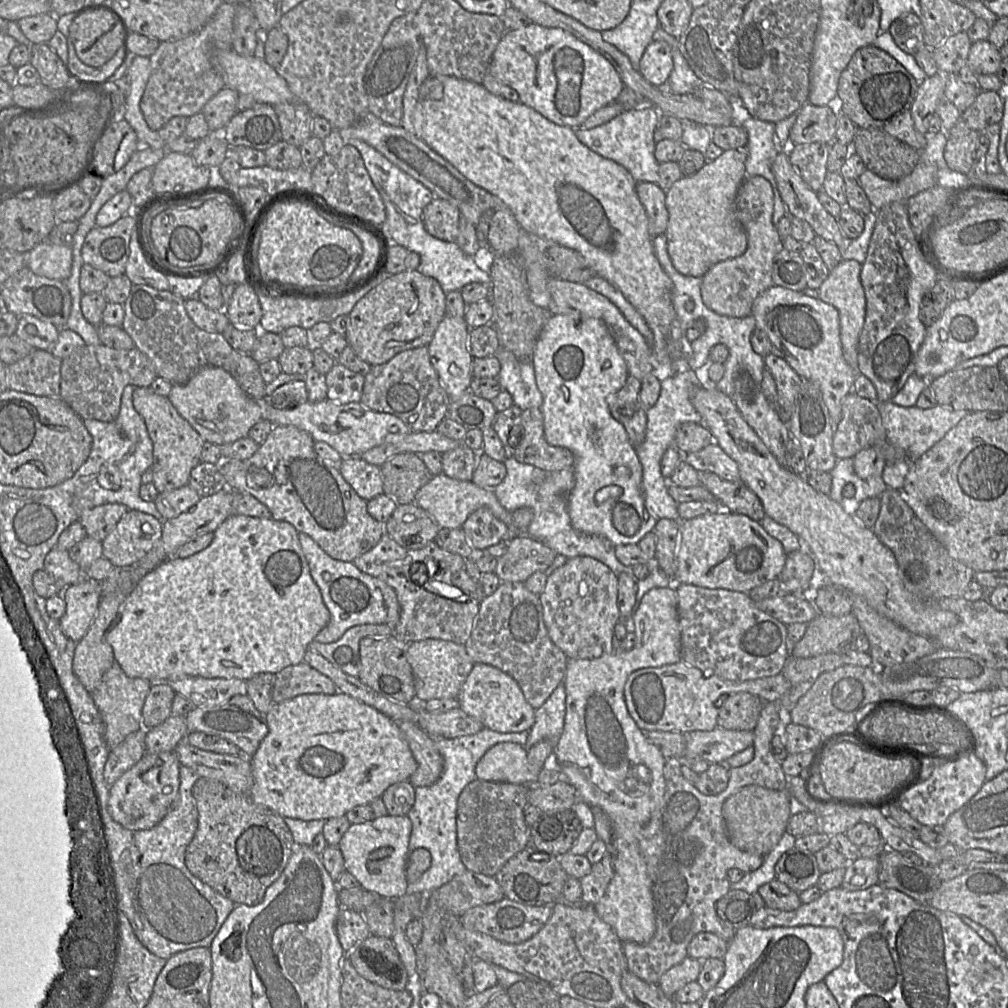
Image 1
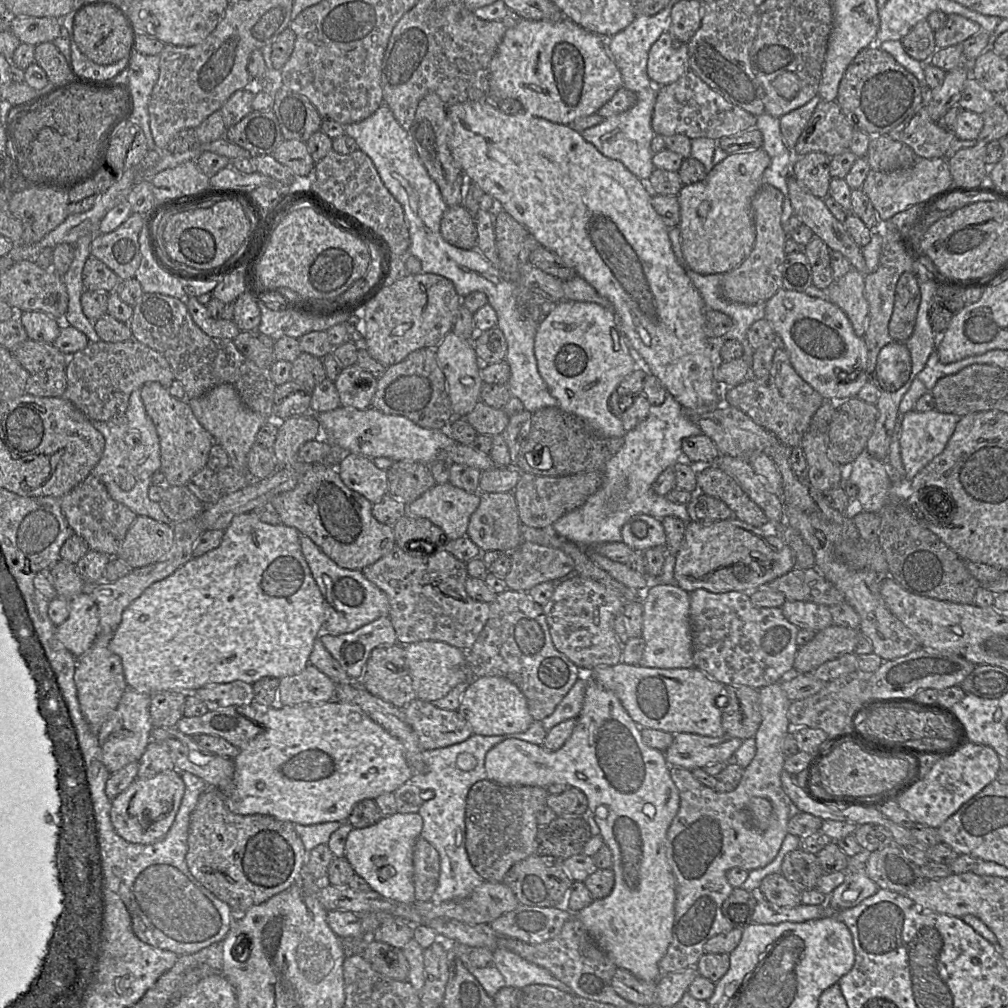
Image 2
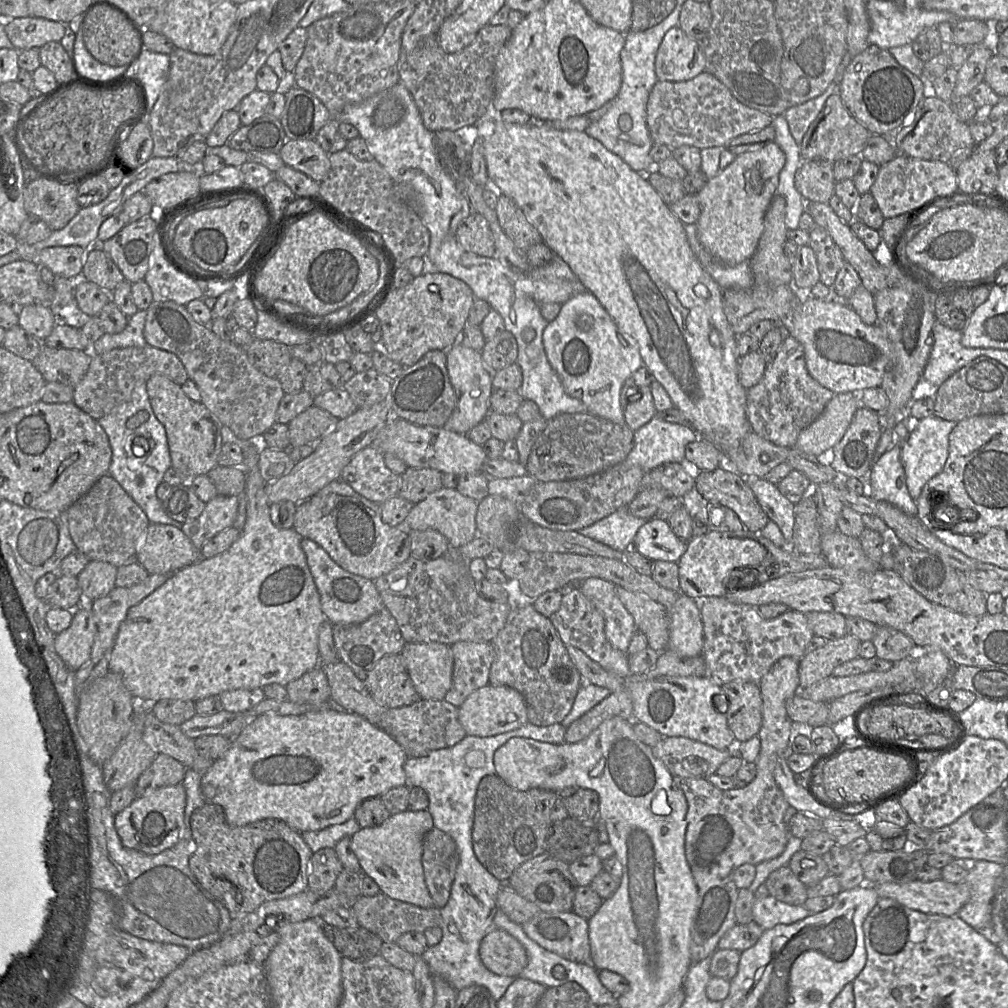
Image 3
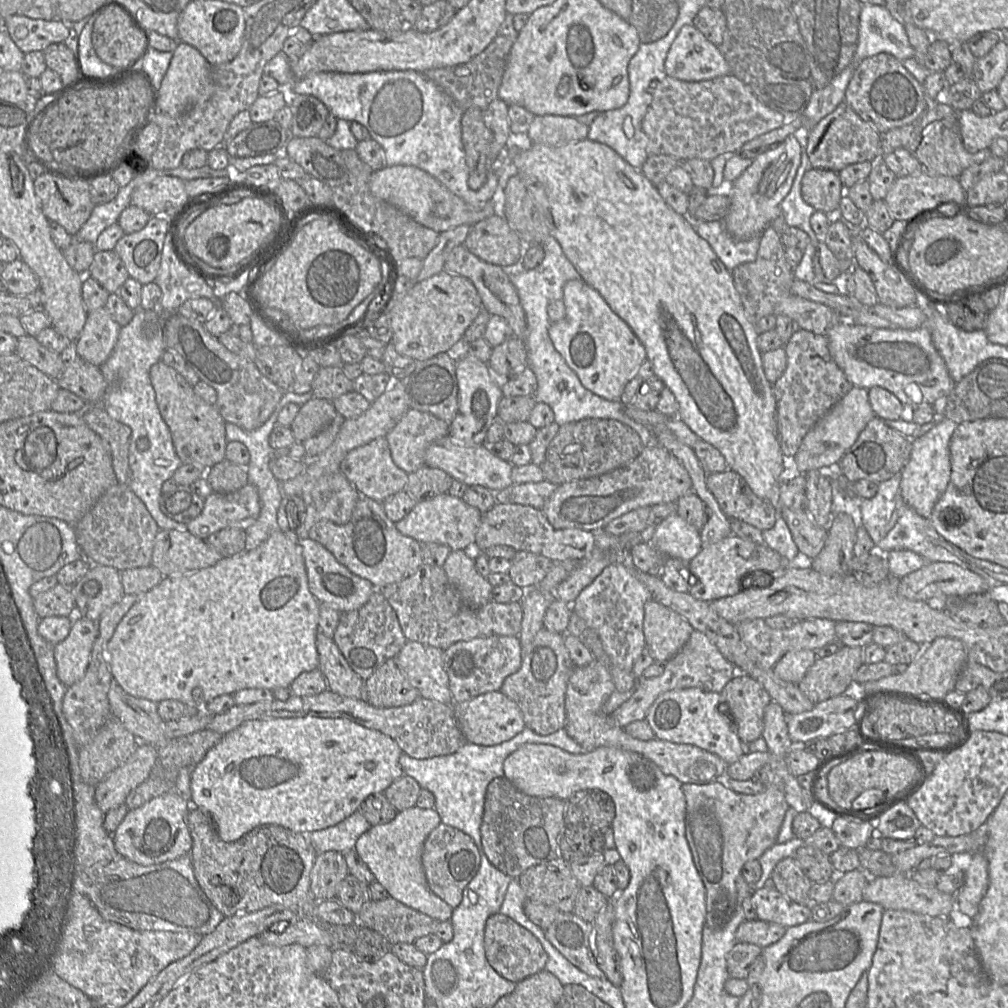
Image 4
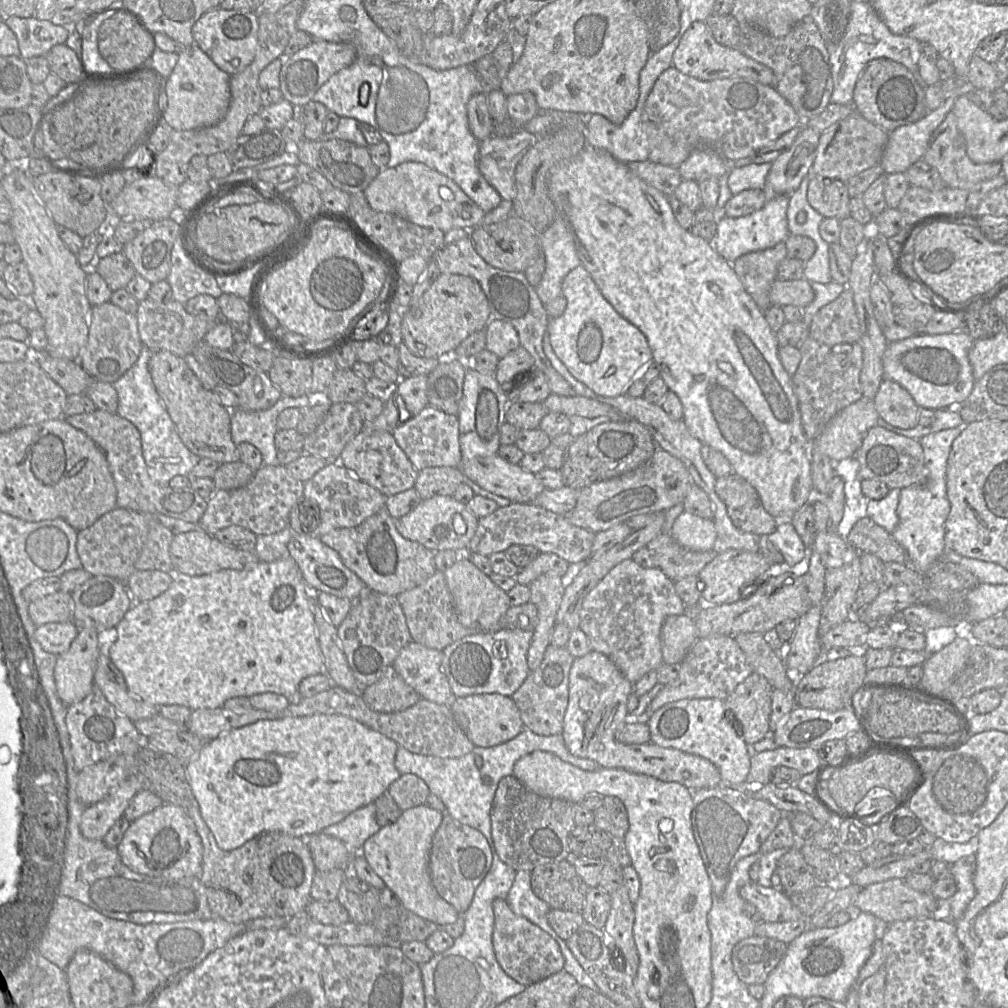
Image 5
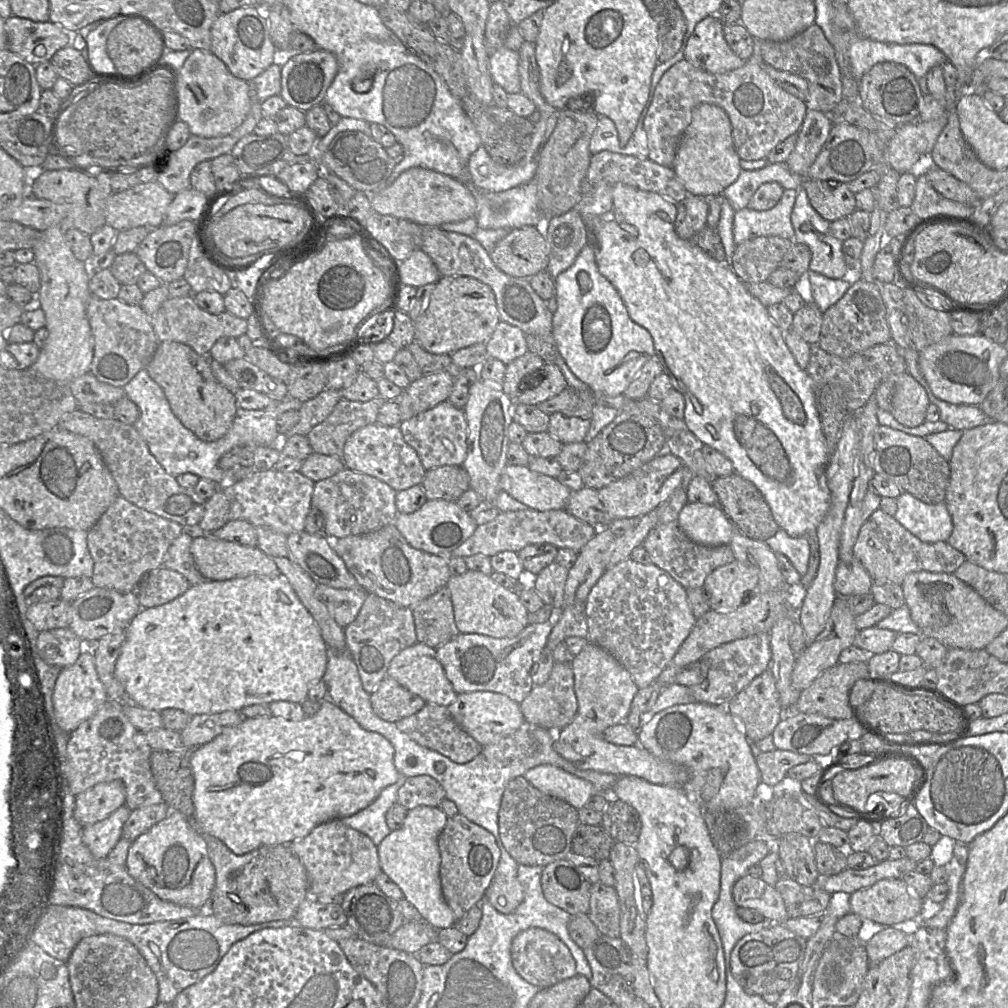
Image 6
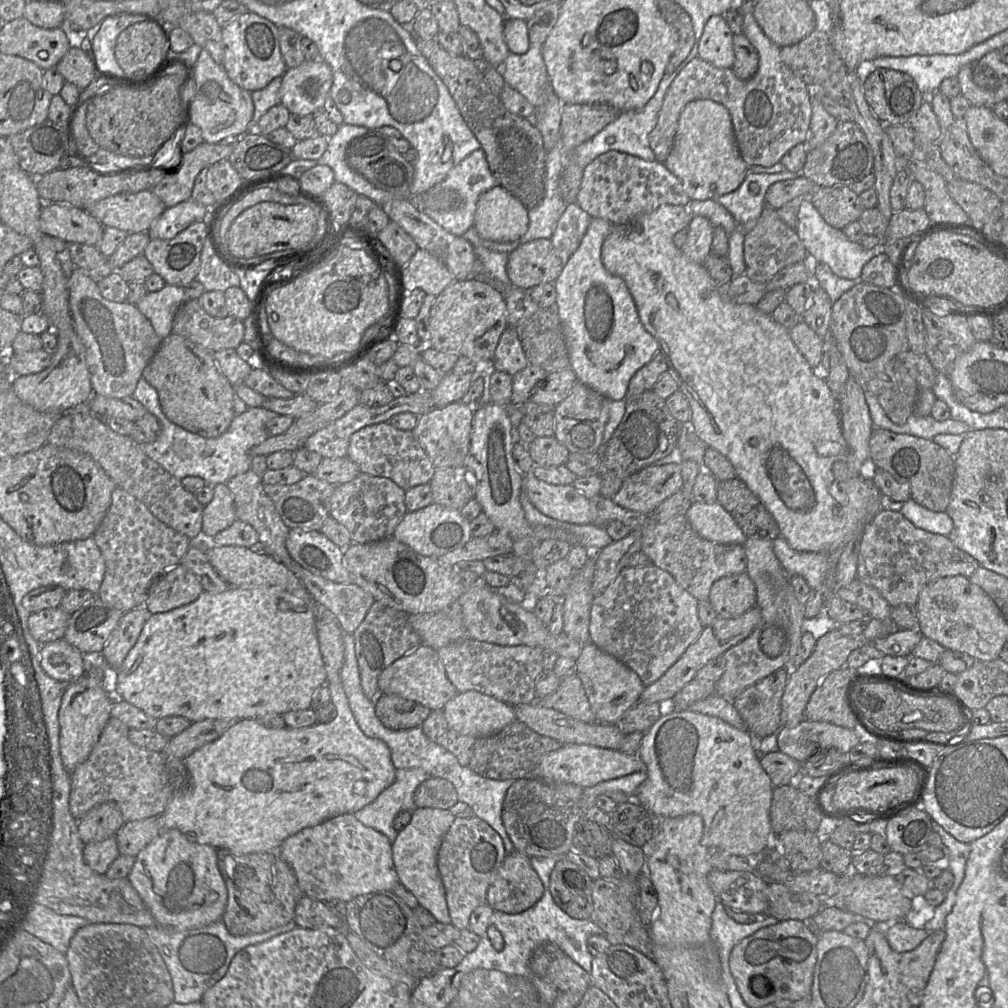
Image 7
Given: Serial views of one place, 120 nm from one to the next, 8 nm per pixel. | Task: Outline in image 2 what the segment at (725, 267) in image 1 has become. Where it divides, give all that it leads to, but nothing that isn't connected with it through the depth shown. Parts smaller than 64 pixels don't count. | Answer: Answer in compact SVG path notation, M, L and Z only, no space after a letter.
M763 184L752 199L752 212L756 238L750 255L735 269L723 273L721 295L739 304L765 303L783 288L782 266L786 254L785 240L788 237L781 224L784 196L777 188Z

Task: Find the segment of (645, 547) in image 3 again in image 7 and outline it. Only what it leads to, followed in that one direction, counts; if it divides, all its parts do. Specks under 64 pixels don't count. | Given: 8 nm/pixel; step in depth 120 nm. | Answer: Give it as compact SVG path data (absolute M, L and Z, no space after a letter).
M693 502L685 516L694 529L704 539L722 544L744 544L746 536L717 502Z

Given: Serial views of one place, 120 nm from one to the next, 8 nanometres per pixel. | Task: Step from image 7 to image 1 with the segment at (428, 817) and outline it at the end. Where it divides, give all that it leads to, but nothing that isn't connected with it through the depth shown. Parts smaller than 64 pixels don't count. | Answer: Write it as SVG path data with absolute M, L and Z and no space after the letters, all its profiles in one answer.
M388 814L365 823L351 824L337 846L344 858L345 871L352 874L359 882L360 887L367 891L391 900L403 896L406 894L408 885L406 866L409 856L408 846L411 831L412 822L407 815L392 816Z

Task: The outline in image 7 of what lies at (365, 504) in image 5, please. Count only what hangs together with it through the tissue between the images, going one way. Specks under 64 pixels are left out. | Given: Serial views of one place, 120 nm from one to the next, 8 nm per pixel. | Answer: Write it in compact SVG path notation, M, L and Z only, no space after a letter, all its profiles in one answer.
M360 473L352 481L335 487L330 497L329 514L348 529L352 543L369 543L393 536L396 526L407 512L404 499L405 490L389 478Z

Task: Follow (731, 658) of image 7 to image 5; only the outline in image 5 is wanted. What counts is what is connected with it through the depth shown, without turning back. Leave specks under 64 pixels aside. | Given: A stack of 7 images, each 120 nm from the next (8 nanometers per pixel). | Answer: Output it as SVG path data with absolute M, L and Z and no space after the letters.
M714 635L698 638L681 661L678 677L671 683L664 685L649 704L645 719L666 704L683 699L720 699L725 700L736 687L753 673L745 654L733 637Z

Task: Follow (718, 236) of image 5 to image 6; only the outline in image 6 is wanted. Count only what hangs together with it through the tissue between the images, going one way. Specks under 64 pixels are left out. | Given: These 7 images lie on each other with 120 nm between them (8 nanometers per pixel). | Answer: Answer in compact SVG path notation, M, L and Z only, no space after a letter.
M785 190L780 201L770 210L744 208L735 211L733 235L736 245L755 237L778 236L795 241L791 213L797 197L796 190Z

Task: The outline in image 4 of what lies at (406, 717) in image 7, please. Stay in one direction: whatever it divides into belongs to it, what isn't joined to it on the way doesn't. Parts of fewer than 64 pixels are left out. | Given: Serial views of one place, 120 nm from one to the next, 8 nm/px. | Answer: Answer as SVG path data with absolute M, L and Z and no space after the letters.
M396 657L385 661L364 681L364 700L378 708L409 705L420 696L396 663Z

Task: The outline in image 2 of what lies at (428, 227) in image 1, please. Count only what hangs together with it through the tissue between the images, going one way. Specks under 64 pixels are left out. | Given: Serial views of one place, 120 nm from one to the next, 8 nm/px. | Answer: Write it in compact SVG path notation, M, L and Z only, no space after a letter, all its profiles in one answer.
M462 204L446 208L440 222L440 233L456 247L467 250L477 247L475 217Z

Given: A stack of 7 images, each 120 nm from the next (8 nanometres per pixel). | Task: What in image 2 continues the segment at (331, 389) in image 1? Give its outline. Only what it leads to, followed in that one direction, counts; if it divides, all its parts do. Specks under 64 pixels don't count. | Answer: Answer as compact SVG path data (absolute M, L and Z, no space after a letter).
M356 364L344 367L334 380L341 406L359 410L371 407L377 383L375 376Z

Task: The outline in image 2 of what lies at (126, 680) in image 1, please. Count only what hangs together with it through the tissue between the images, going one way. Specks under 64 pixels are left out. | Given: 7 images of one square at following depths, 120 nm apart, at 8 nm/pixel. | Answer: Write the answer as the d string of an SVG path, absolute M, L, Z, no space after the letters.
M127 688L117 707L100 728L97 738L102 752L102 760L111 774L132 762L139 761L145 752L151 740L153 728L150 716L151 695Z

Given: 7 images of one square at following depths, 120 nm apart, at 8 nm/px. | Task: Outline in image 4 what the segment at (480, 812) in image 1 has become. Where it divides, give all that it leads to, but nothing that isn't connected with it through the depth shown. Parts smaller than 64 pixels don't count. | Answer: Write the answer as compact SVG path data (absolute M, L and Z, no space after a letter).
M505 777L492 779L485 793L481 844L489 862L501 872L518 878L528 868L559 857L558 838L565 826L567 801L536 797L519 791Z

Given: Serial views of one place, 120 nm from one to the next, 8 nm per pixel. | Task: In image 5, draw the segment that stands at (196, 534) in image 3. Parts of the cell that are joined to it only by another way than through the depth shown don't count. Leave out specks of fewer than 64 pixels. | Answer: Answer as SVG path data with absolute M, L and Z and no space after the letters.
M263 465L250 482L234 490L216 490L207 501L207 508L197 523L198 528L212 535L231 525L238 525L255 535L271 535L289 527L292 508L302 499L304 483L294 478L285 466Z

